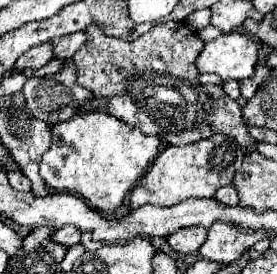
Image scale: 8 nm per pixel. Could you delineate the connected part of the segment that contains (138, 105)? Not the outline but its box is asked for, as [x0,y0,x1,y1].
[74,23,256,151]

